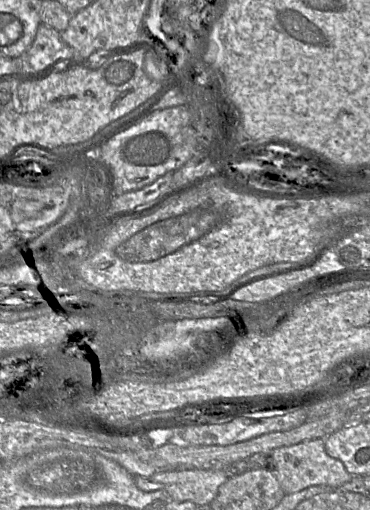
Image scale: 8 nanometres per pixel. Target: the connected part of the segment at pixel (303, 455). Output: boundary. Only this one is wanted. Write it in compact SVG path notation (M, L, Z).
M325 438L312 439L299 444L275 448L271 452L274 462L274 475L277 477L285 494L299 492L315 485L342 487L353 477L338 459L331 457L325 449Z

